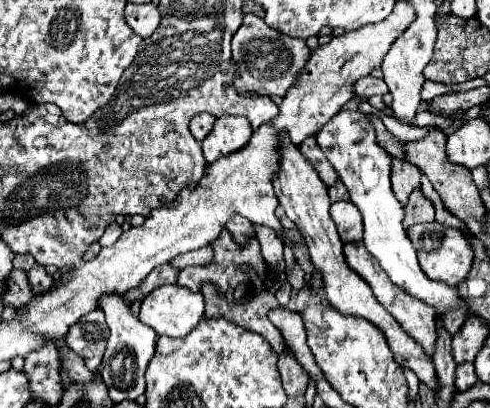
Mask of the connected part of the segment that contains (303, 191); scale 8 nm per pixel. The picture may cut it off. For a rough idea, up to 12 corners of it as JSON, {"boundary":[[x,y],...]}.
{"boundary":[[283,147],[273,181],[329,301],[377,325],[399,365],[435,387],[431,357],[347,267],[327,185]]}

